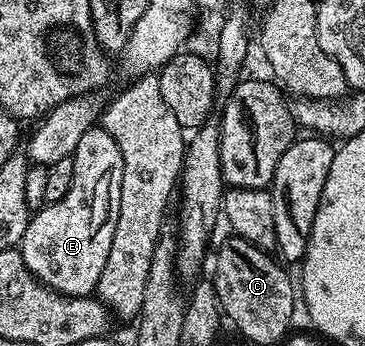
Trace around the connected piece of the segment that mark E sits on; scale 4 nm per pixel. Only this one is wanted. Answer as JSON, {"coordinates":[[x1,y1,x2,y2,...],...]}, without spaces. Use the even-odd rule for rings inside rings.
{"coordinates":[[95,125,80,137,72,158,74,183,58,203,46,203,31,214,20,250,24,265,39,283,62,295,93,296,100,273,104,273,104,261,108,261,108,249,112,249,112,233,116,233,124,157,113,137]]}

